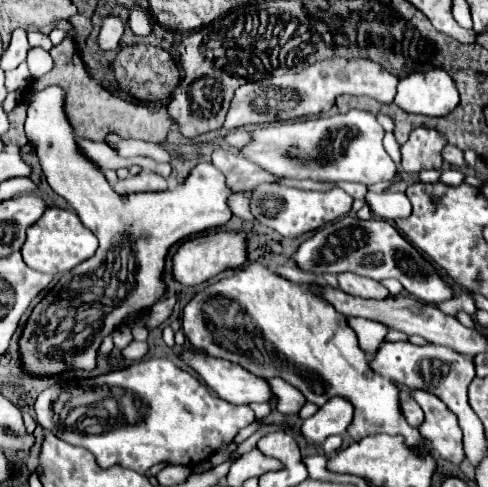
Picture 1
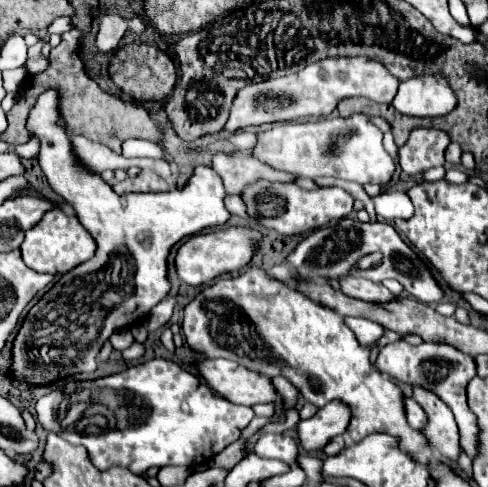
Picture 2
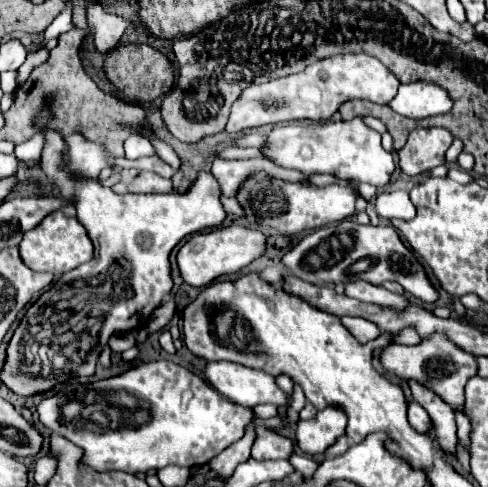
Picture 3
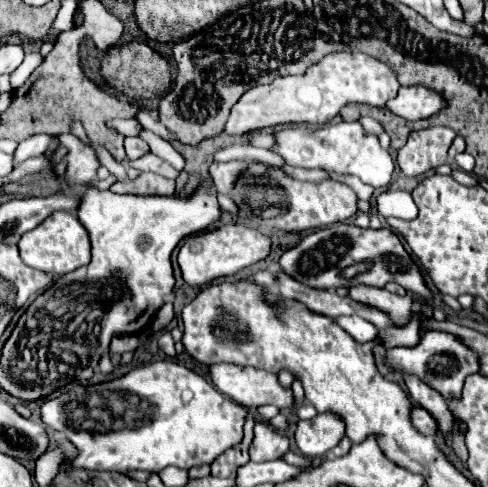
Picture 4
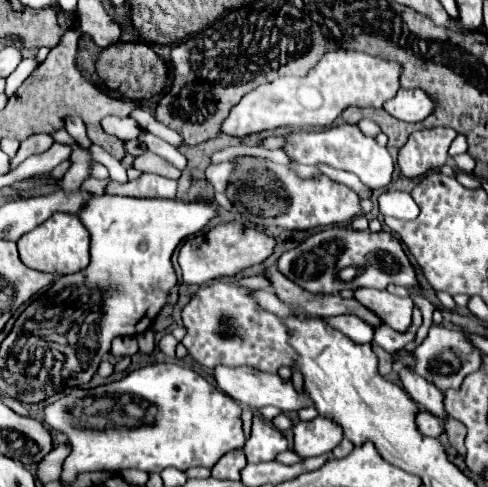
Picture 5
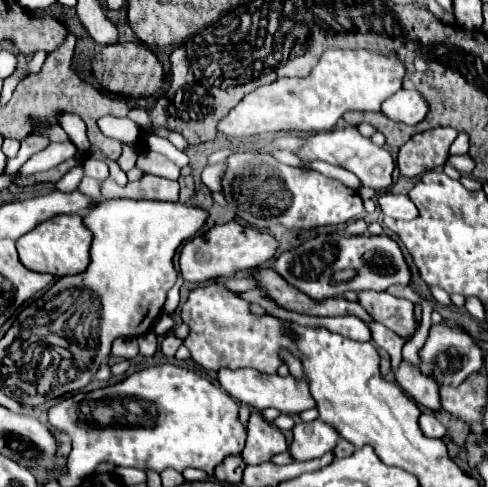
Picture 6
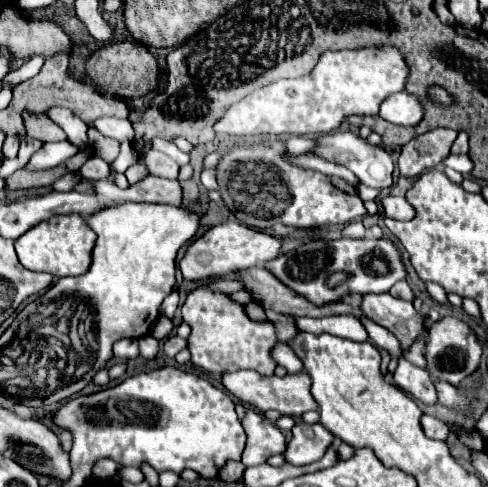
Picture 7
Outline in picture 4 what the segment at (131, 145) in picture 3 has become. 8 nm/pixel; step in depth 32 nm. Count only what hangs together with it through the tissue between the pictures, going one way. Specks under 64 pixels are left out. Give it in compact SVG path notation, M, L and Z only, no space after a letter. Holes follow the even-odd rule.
M140 136L126 138L124 140L124 148L126 148L126 158L128 160L136 160L136 158L140 158L140 156L144 156L144 154L150 152L148 142L144 142Z

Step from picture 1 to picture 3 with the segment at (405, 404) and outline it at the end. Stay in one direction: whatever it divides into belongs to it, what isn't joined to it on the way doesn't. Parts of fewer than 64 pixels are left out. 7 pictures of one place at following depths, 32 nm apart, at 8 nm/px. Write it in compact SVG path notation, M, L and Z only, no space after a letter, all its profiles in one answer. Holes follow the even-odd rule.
M408 400L408 422L410 422L410 426L414 430L418 430L422 434L426 434L430 430L430 418L428 418L428 414L414 400Z

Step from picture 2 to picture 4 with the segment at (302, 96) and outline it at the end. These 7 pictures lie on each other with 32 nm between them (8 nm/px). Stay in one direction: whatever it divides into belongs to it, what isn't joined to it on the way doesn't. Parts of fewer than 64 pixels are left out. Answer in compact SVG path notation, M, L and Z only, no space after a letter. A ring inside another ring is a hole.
M360 52L328 54L300 76L282 76L270 84L254 86L250 92L244 92L236 106L232 106L224 132L246 134L276 124L328 124L348 102L384 106L396 96L398 88L400 84L394 70L372 56Z

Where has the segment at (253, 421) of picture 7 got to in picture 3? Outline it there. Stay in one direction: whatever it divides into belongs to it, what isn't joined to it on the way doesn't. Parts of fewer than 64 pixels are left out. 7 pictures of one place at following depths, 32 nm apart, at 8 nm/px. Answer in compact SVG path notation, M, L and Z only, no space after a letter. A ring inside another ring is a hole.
M264 426L256 428L256 440L252 444L252 456L256 460L282 458L288 460L294 454L294 442L282 434L276 434Z

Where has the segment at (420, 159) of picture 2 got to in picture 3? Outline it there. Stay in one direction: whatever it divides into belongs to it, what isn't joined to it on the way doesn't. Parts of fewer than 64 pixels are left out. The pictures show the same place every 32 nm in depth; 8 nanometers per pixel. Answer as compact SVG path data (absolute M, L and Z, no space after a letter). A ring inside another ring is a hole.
M445 128L412 130L406 146L398 150L402 172L408 176L416 176L432 170L434 166L444 164L444 152L453 139L451 132Z

